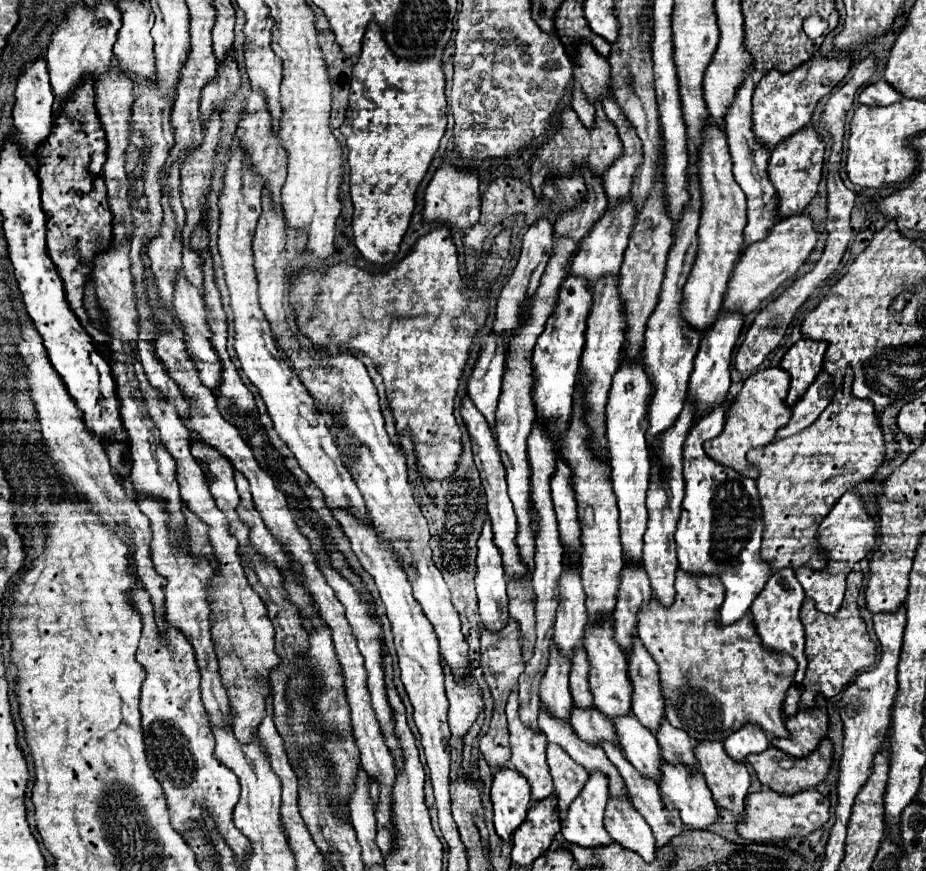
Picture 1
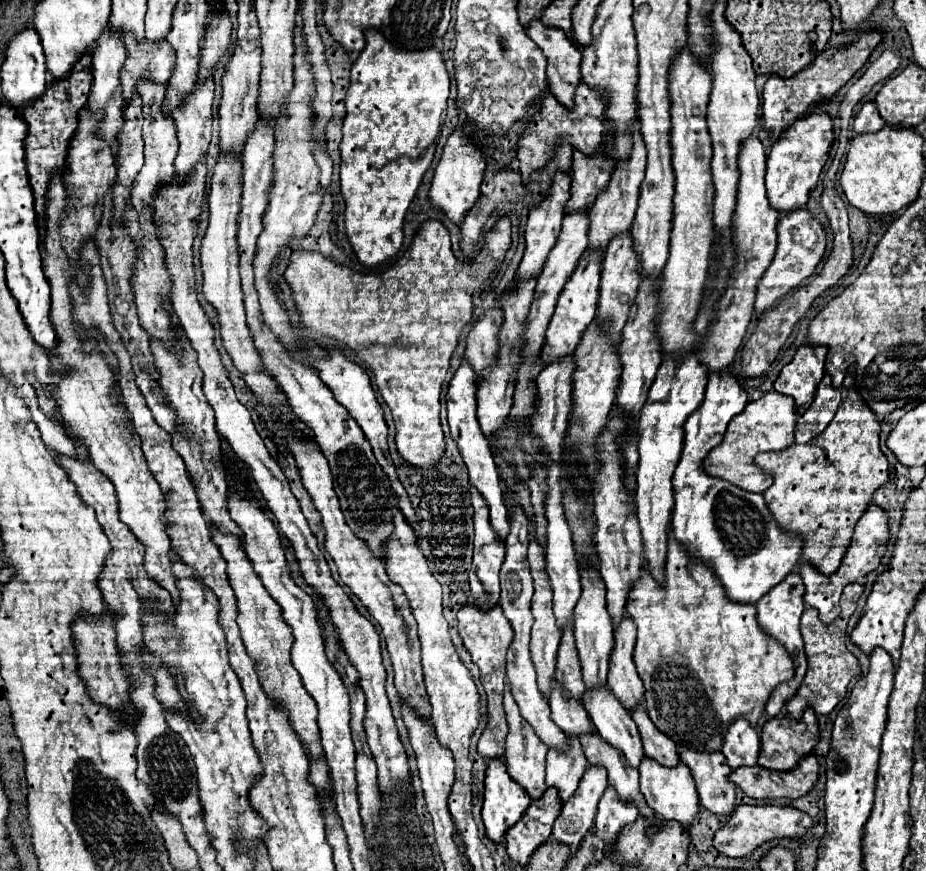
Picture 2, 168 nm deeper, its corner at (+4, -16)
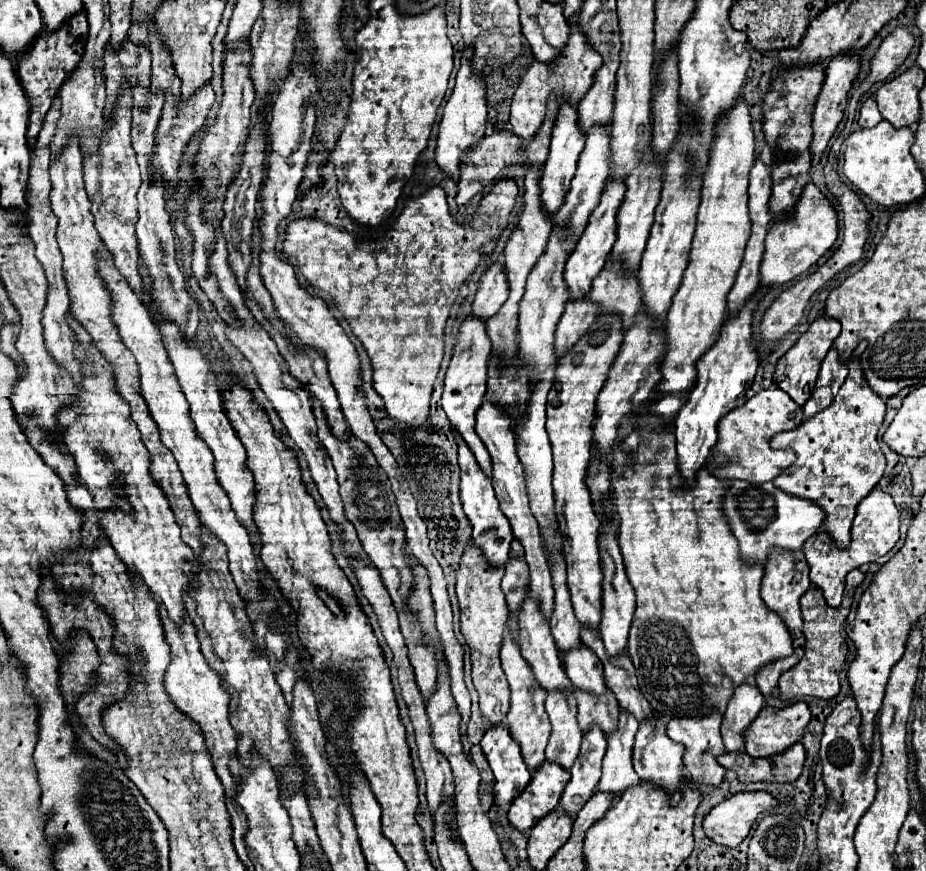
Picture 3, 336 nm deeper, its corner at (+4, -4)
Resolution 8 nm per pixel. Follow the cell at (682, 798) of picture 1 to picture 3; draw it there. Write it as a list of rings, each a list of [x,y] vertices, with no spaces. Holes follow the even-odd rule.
[[[653,712],[653,716],[655,716],[657,724],[651,724],[649,720],[639,722],[639,732],[637,732],[635,744],[633,744],[633,766],[635,766],[635,772],[641,778],[641,782],[651,782],[655,786],[669,790],[671,804],[677,804],[679,798],[681,798],[679,786],[681,786],[681,782],[685,782],[683,744],[675,744],[671,738],[667,738],[665,722],[659,716],[659,712]]]

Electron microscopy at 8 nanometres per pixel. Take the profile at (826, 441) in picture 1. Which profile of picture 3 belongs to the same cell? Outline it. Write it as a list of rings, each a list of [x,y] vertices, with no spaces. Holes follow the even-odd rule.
[[[853,360],[853,362],[849,362],[849,376],[847,376],[845,384],[841,386],[839,394],[833,398],[829,408],[807,418],[795,430],[775,434],[771,440],[773,448],[793,448],[797,454],[797,462],[791,468],[787,468],[781,476],[777,476],[773,482],[789,494],[795,494],[799,498],[807,498],[811,502],[821,504],[825,510],[823,528],[827,530],[827,534],[833,536],[833,540],[839,548],[849,546],[855,508],[879,484],[879,480],[885,472],[885,456],[877,444],[877,432],[879,432],[879,426],[883,424],[883,418],[885,418],[885,402],[867,384],[861,364],[857,360]]]

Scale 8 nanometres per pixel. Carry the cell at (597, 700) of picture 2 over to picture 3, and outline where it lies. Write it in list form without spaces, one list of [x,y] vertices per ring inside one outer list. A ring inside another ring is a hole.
[[[581,644],[579,648],[571,648],[571,652],[561,654],[563,668],[567,668],[567,676],[571,676],[571,682],[575,688],[581,688],[591,694],[605,694],[607,684],[603,676],[603,664],[597,658],[597,654]]]

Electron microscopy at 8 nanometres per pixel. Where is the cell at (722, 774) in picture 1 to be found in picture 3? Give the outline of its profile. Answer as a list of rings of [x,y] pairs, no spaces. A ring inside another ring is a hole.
[[[707,712],[707,716],[699,716],[699,718],[697,716],[675,718],[675,720],[669,720],[669,724],[667,724],[667,736],[673,742],[679,742],[679,744],[685,746],[683,764],[687,768],[689,778],[695,784],[713,784],[713,786],[717,786],[717,784],[723,782],[725,770],[717,762],[717,756],[721,756],[725,752],[719,728],[721,728],[721,716],[719,716],[719,712]]]

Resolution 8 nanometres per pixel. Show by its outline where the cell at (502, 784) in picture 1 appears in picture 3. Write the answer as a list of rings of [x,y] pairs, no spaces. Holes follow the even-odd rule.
[[[499,724],[499,728],[487,728],[481,748],[495,774],[495,802],[501,806],[509,804],[531,778],[527,764],[523,764],[519,744],[511,740],[507,726]]]

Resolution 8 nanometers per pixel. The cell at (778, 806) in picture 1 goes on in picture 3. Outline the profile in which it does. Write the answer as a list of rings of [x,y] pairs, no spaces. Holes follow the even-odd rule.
[[[739,792],[711,808],[703,820],[703,830],[715,844],[737,848],[757,816],[773,806],[777,806],[777,800],[767,792]]]

